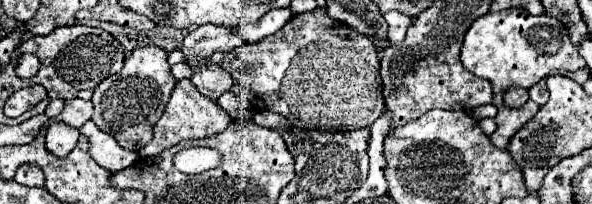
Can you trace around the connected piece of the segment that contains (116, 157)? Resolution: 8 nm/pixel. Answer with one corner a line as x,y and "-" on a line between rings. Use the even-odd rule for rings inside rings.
88,120
82,126
82,134
88,138
90,144
90,156
108,172
118,172
124,170
128,166
132,166
134,162
138,162
138,152
126,152
116,140
114,136
106,136
106,132
100,132
98,126

